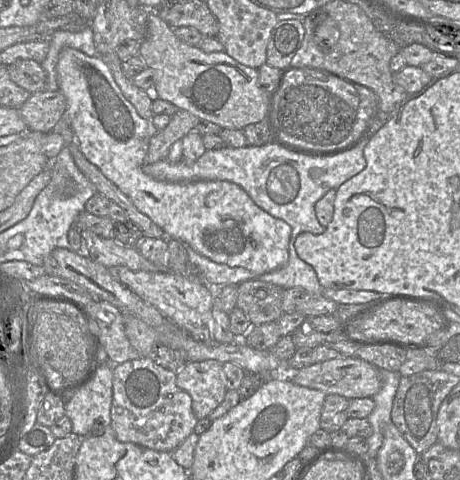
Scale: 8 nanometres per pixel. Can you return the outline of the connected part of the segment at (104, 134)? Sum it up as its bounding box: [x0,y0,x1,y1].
[57,48,291,275]

